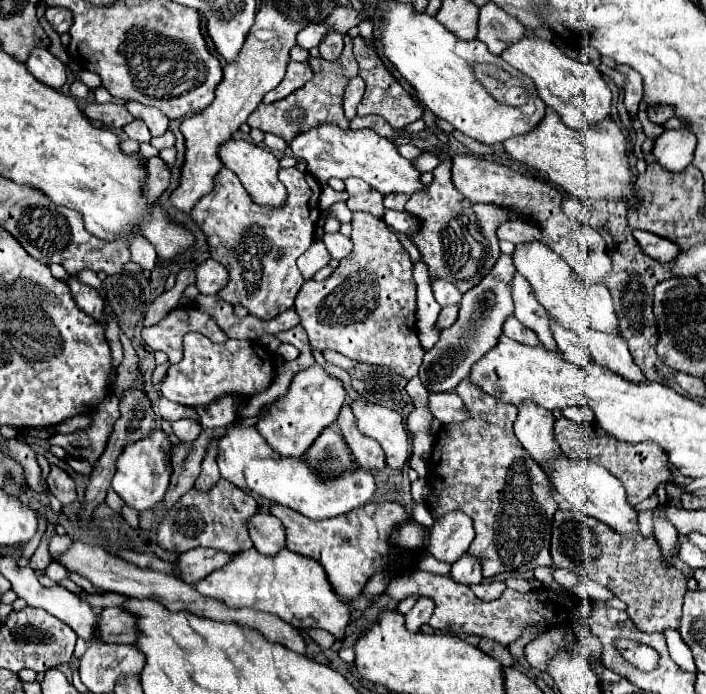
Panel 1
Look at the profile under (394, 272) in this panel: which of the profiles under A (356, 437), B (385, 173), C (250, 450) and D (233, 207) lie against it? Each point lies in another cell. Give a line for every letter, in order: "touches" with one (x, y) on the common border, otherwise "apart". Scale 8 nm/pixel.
A: apart
B: apart
C: apart
D: touches (297, 294)

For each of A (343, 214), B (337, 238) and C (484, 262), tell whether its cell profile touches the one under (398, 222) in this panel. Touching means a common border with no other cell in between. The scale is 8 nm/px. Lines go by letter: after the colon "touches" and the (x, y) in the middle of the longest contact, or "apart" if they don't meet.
A: apart
B: apart
C: touches (416, 218)

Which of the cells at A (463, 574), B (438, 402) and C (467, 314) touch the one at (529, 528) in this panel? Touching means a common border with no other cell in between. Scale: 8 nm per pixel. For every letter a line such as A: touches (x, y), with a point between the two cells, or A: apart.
A: touches (480, 562)
B: touches (465, 410)
C: touches (459, 384)

